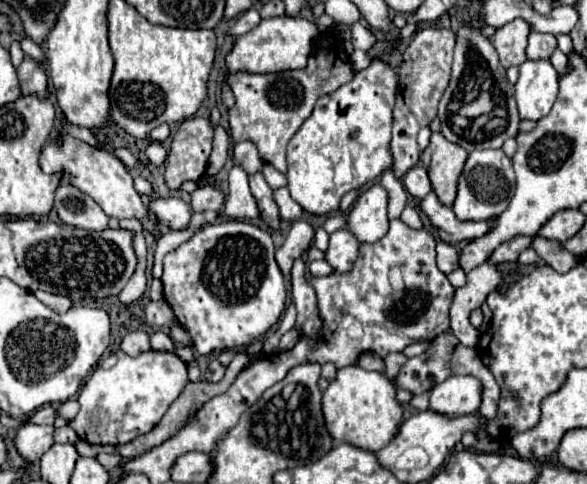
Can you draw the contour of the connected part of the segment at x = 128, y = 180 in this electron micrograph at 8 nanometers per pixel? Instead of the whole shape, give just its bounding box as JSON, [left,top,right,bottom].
[39,130,155,230]

